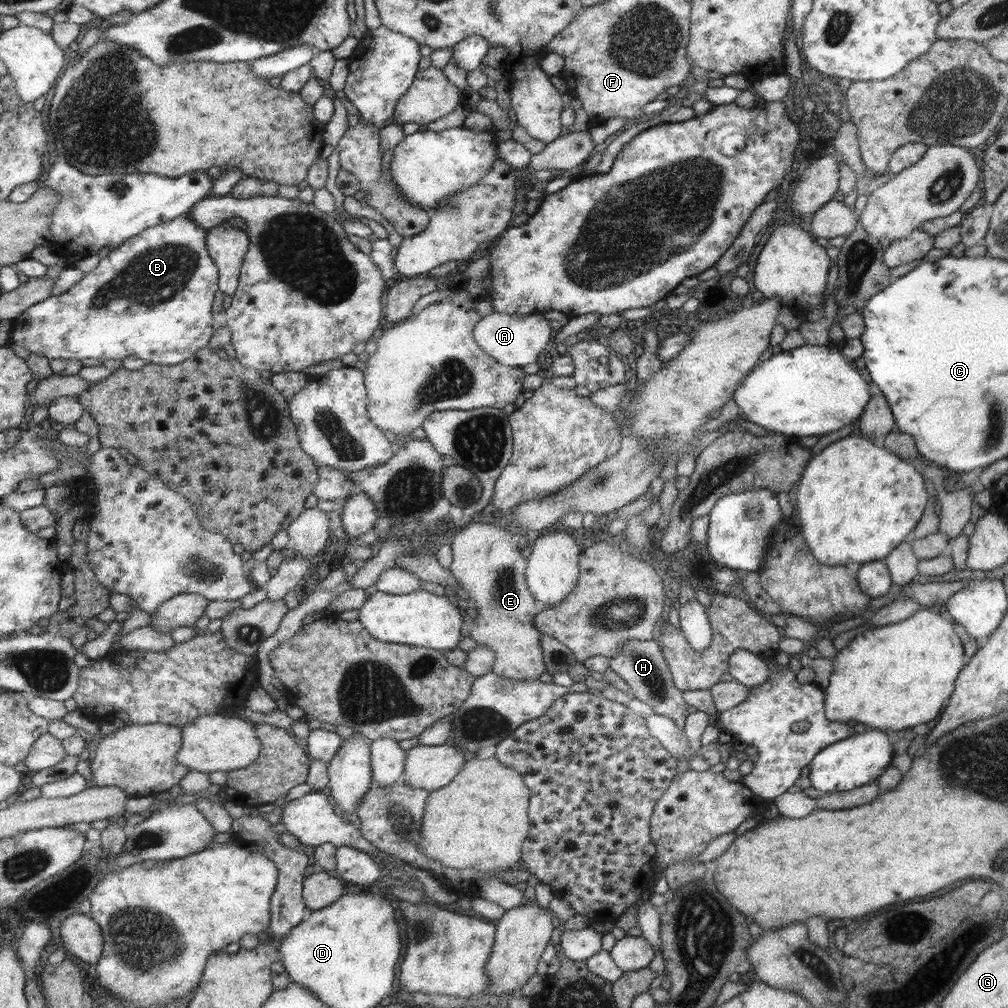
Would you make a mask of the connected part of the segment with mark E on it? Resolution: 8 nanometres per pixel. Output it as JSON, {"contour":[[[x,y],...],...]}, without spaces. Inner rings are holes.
{"contour":[[[472,522],[466,524],[449,542],[453,552],[452,564],[449,568],[453,576],[462,584],[462,588],[470,594],[476,606],[476,617],[469,620],[472,629],[468,636],[478,647],[488,648],[495,655],[491,672],[514,681],[538,681],[546,672],[545,656],[541,647],[541,632],[535,628],[534,618],[543,609],[529,589],[528,579],[524,578],[526,558],[522,556],[516,536],[508,532],[508,528],[498,528],[493,523]]]}

